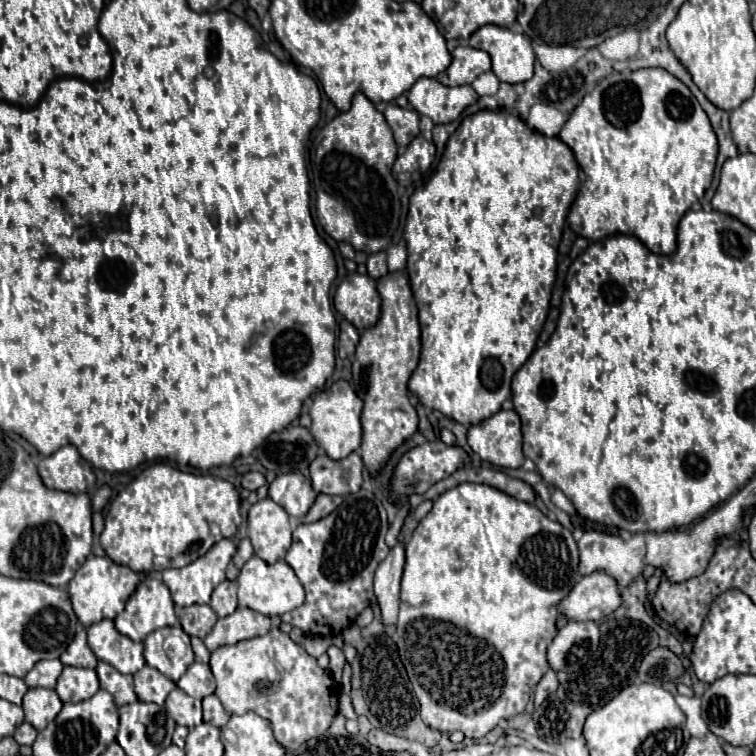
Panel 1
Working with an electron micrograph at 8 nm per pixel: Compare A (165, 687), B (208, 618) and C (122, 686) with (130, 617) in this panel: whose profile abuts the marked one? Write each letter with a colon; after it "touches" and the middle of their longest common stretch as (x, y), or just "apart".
A: apart
B: touches (177, 616)
C: apart

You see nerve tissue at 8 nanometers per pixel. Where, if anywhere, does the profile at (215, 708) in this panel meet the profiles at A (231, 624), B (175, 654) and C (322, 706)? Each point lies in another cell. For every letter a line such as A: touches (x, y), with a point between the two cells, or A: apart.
A: apart
B: apart
C: touches (222, 704)

